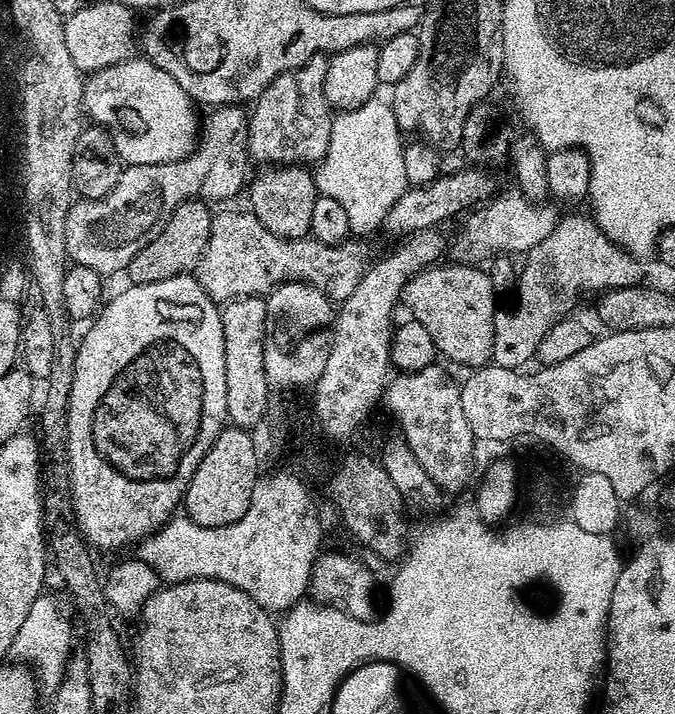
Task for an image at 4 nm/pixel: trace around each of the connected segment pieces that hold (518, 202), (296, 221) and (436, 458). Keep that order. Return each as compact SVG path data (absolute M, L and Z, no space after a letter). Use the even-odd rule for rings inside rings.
M511 190L505 196L493 196L483 206L469 211L463 217L464 229L461 230L460 237L456 241L453 239L450 244L451 259L458 264L480 266L501 254L528 253L556 226L558 213L550 205L548 202L531 204L516 190Z
M298 164L268 166L251 177L246 188L246 197L250 210L270 230L270 234L278 234L278 238L302 240L311 233L310 217L314 215L314 202L318 195L316 177L307 167Z
M425 363L416 371L405 371L397 375L398 378L389 379L383 390L382 404L388 407L390 415L396 419L400 427L399 435L409 444L422 469L430 476L445 493L460 492L472 480L472 455L476 452L478 441L466 422L466 414L462 411L462 398L460 397L460 384L448 377L444 368L436 364Z

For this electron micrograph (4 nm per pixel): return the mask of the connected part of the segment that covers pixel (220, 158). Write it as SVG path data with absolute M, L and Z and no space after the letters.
M235 104L216 106L211 109L208 117L203 117L202 131L198 137L196 151L189 154L185 160L175 160L169 164L130 164L121 171L118 182L110 194L97 200L77 199L66 218L66 250L68 259L73 265L89 267L101 274L107 272L123 273L128 263L170 222L170 214L178 210L178 206L187 200L201 199L232 200L245 191L250 180L250 157L248 155L248 118L249 113L243 112L243 107Z

